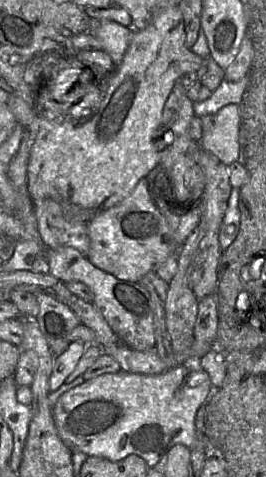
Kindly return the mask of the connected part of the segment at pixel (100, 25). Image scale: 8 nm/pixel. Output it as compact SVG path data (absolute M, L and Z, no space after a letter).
M91 19L91 31L113 60L115 69L120 65L129 46L133 29L108 19Z

